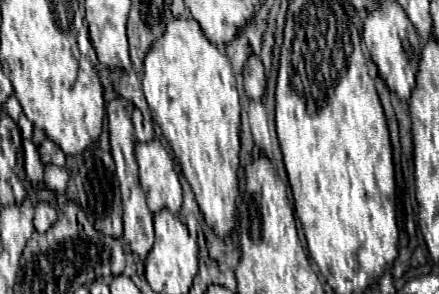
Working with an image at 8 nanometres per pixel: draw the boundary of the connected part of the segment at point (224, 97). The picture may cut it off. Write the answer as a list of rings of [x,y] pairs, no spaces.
[[[176,20],[176,22],[170,22],[166,24],[166,30],[162,34],[162,38],[150,48],[150,52],[146,54],[146,60],[144,60],[144,78],[142,78],[142,86],[144,86],[144,96],[148,100],[148,106],[150,106],[150,112],[152,112],[152,118],[154,122],[162,128],[162,134],[164,138],[168,140],[176,160],[180,162],[180,168],[182,168],[182,174],[184,178],[188,180],[192,192],[194,192],[194,200],[206,220],[206,224],[216,232],[216,236],[220,238],[230,238],[230,234],[234,232],[236,228],[236,198],[238,198],[238,166],[240,166],[240,100],[238,100],[238,90],[236,90],[236,80],[234,80],[234,72],[232,72],[232,66],[226,58],[226,54],[214,46],[212,42],[208,42],[208,38],[202,34],[200,30],[200,24],[194,22],[194,20]]]

